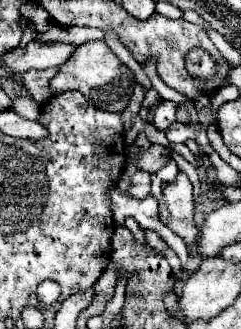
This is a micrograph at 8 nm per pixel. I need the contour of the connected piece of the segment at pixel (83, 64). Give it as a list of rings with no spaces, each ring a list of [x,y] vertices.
[[[87,41],[79,45],[71,59],[59,67],[57,75],[51,79],[51,89],[61,91],[81,91],[85,99],[103,111],[123,111],[129,103],[129,97],[135,87],[133,71],[107,47],[105,41]]]

